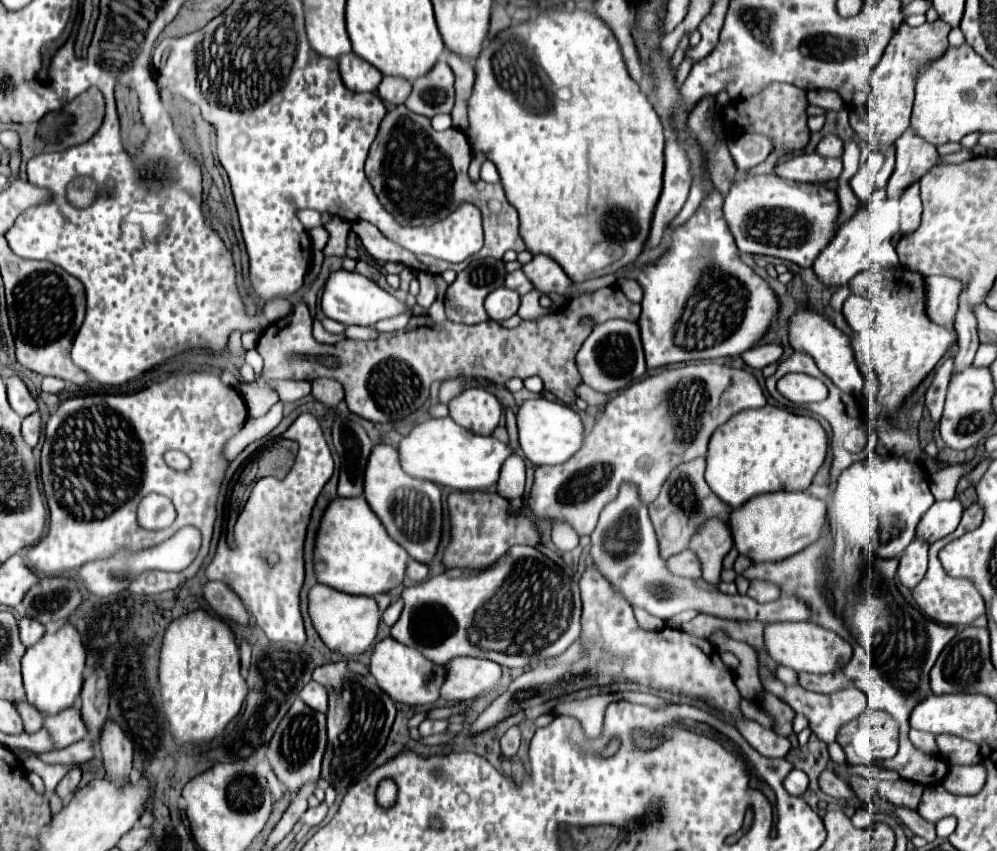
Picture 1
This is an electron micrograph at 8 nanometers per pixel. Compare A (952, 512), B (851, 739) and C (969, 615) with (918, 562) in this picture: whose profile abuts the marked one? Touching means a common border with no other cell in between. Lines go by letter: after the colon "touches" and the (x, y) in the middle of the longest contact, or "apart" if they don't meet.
A: touches (924, 539)
B: touches (896, 570)
C: touches (926, 570)

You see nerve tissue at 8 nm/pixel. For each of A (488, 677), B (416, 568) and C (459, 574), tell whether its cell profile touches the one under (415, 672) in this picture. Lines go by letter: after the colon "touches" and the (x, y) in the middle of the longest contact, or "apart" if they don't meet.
A: touches (443, 683)
B: apart
C: touches (417, 649)

